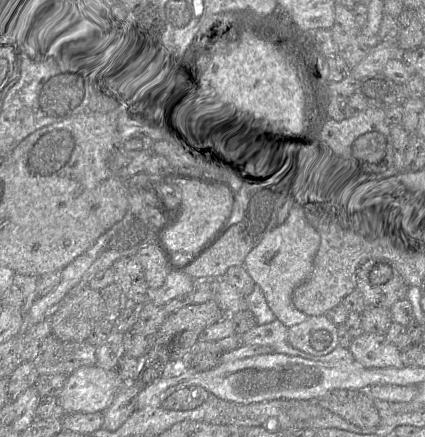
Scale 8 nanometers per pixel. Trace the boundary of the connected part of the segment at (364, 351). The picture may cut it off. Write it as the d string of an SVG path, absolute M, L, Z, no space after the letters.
M363 332L348 348L354 359L368 368L403 368L401 350L386 335Z

